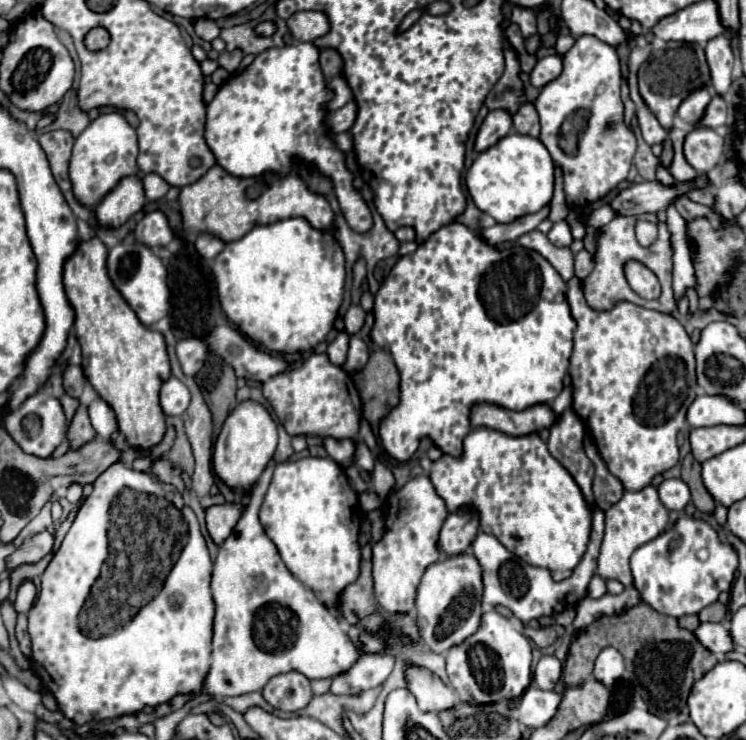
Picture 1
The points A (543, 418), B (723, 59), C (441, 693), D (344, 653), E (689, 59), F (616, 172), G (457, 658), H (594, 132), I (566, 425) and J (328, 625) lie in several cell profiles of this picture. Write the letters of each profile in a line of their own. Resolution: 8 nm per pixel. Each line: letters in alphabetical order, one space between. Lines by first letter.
A
B
C
D J
E
F H
G
I

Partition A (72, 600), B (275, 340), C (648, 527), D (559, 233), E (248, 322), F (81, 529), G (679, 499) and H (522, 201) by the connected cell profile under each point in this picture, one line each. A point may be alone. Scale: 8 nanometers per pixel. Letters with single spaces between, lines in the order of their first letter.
A F
B E
C
D
G
H

